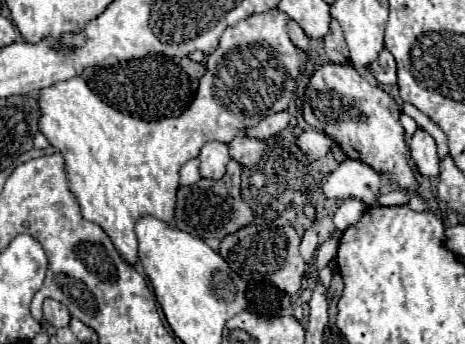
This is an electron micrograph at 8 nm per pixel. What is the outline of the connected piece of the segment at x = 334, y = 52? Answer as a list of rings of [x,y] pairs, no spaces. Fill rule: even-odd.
[[[331,19],[329,33],[325,35],[325,55],[333,63],[349,63],[349,49],[343,37],[343,31],[335,19]]]

